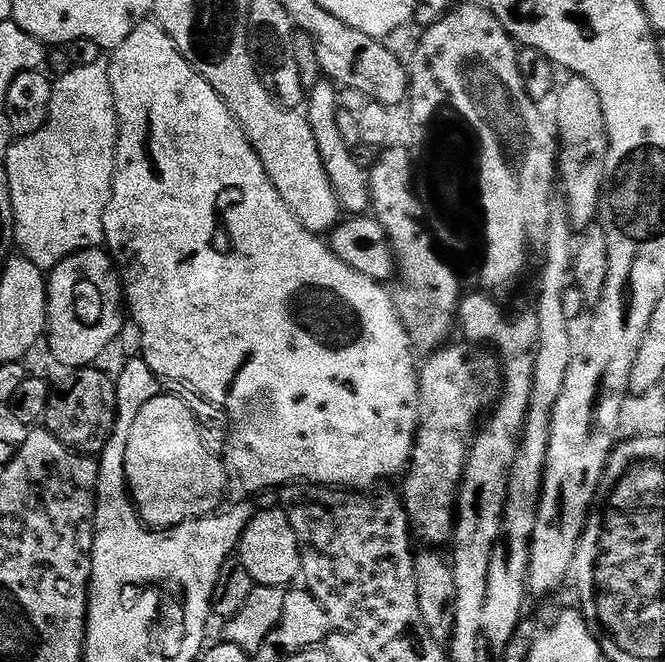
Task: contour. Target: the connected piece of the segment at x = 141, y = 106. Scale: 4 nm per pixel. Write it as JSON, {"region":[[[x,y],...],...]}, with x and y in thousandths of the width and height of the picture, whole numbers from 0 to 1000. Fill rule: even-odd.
{"region":[[[211,33],[198,50],[188,57],[183,65],[171,74],[162,91],[162,110],[165,112],[165,130],[171,136],[171,160],[174,162],[174,180],[179,186],[179,195],[188,199],[191,205],[209,208],[211,216],[192,208],[183,208],[176,215],[176,228],[180,228],[174,237],[174,264],[168,269],[168,299],[164,302],[159,317],[156,319],[156,369],[165,382],[182,418],[183,441],[189,449],[189,465],[195,473],[195,483],[211,494],[211,520],[217,524],[214,542],[220,553],[242,576],[260,574],[265,580],[284,580],[292,591],[301,598],[308,598],[319,610],[337,610],[337,616],[343,621],[343,640],[349,645],[349,660],[343,668],[320,668],[313,665],[311,654],[301,650],[295,659],[301,660],[301,669],[308,671],[310,680],[325,687],[323,696],[332,702],[332,724],[343,731],[355,731],[361,737],[368,737],[373,743],[397,743],[412,740],[414,728],[432,725],[435,721],[463,719],[475,721],[475,725],[493,725],[501,731],[508,728],[537,730],[543,722],[549,727],[558,727],[561,721],[573,716],[594,721],[598,713],[606,715],[615,705],[620,692],[620,672],[626,669],[626,642],[632,639],[632,571],[629,566],[629,544],[620,539],[623,533],[623,521],[615,511],[614,500],[605,485],[602,476],[595,473],[595,461],[591,449],[586,446],[576,427],[550,420],[550,414],[538,414],[538,408],[526,408],[526,402],[520,402],[520,396],[514,396],[501,384],[498,373],[492,367],[487,369],[480,355],[474,350],[463,350],[442,329],[439,319],[429,311],[424,299],[418,293],[418,287],[412,287],[412,281],[406,275],[406,269],[400,263],[400,257],[394,251],[394,245],[388,239],[388,233],[379,224],[379,216],[373,213],[373,204],[364,196],[364,190],[355,183],[355,174],[343,165],[340,154],[322,136],[322,130],[316,130],[316,124],[310,124],[292,104],[280,94],[280,88],[265,73],[265,65],[250,51],[250,45],[242,42],[233,33]]]}

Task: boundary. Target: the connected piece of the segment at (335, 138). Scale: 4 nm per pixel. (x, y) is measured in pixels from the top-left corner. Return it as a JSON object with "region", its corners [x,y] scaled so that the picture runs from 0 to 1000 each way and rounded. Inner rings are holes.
{"region":[[[483,118],[469,134],[465,134],[460,148],[460,174],[463,189],[472,198],[474,213],[478,216],[480,233],[486,242],[486,249],[493,269],[496,269],[499,285],[504,290],[505,302],[511,308],[513,319],[522,325],[546,325],[555,319],[558,310],[558,290],[553,284],[553,264],[549,255],[544,257],[537,242],[532,239],[534,231],[526,225],[511,204],[505,186],[505,172],[511,165],[511,156],[505,145],[507,131],[490,118]]]}

